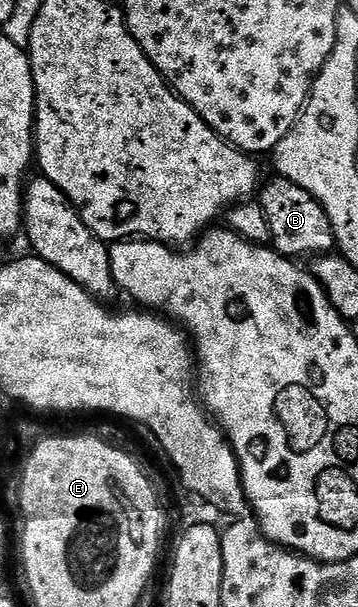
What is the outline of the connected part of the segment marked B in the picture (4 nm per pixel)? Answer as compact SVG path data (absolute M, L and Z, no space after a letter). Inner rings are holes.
M273 176L259 190L259 205L267 216L267 224L271 224L271 246L278 254L287 258L300 259L300 254L320 256L330 253L336 247L337 241L331 228L331 220L322 208L321 202L311 196L299 184L280 176Z

